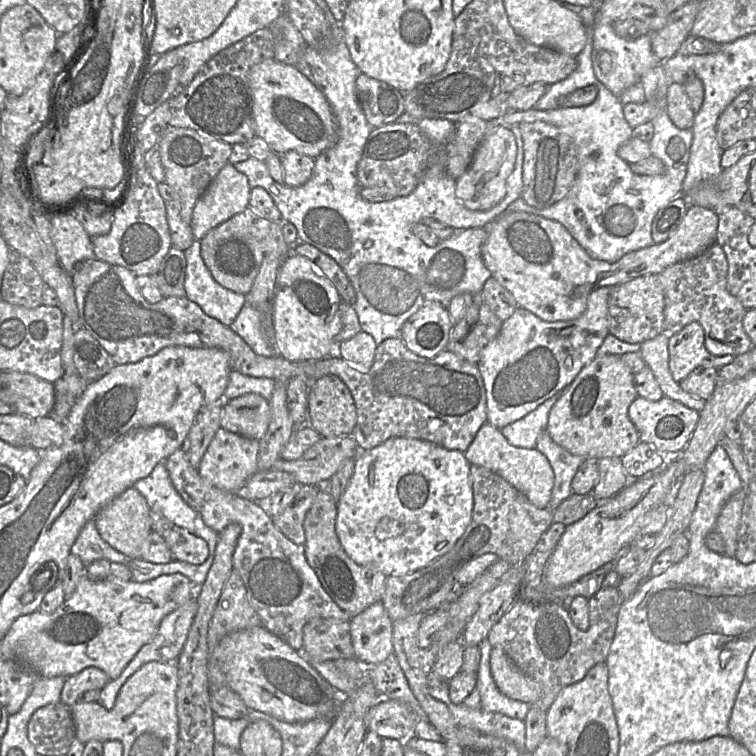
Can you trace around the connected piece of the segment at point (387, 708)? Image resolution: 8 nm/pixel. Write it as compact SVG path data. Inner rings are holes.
M382 700L368 710L365 716L367 730L375 732L382 739L392 738L401 742L415 736L415 728L419 722L419 716L407 705L397 700Z

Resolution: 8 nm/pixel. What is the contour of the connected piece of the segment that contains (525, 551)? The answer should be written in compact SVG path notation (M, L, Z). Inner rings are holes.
M470 465L470 476L473 493L472 518L465 532L457 540L453 548L422 569L404 576L387 577L382 602L392 622L419 613L434 612L443 604L456 600L459 594L453 593L455 574L465 563L472 559L487 553L494 553L500 559L510 562L512 566L524 563L524 560L533 551L541 536L553 523L554 513L550 509L536 507L524 494L498 474L481 466Z

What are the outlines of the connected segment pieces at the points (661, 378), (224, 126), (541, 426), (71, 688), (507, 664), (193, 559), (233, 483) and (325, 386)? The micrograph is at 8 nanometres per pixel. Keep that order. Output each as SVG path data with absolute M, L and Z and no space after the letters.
M663 332L655 338L643 342L640 354L646 365L653 371L664 396L701 412L706 404L706 400L684 391L672 377L669 368L668 342L669 334Z
M264 27L215 55L189 85L169 99L169 127L193 129L232 146L245 144L254 138L256 129L248 76L253 66L274 58L274 45L275 38L270 27Z
M564 390L555 394L525 417L501 428L503 436L513 446L525 449L536 448L539 435L547 431L550 411L563 392Z
M96 667L85 668L66 678L61 691L60 703L70 708L78 701L82 693L92 689L102 690L109 680L103 670Z
M492 647L490 670L497 688L506 697L530 705L539 699L539 683L522 672L499 647Z
M150 510L152 531L163 537L173 560L201 565L209 555L207 543L158 513Z
M219 428L204 453L198 468L210 485L226 492L236 491L258 470L259 441Z
M337 376L310 382L308 423L322 438L352 436L356 408L349 389Z

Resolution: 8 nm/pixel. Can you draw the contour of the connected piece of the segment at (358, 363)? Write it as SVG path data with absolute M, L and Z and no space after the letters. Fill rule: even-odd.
M359 332L352 339L337 345L337 355L362 372L367 372L373 364L376 347L370 334Z

